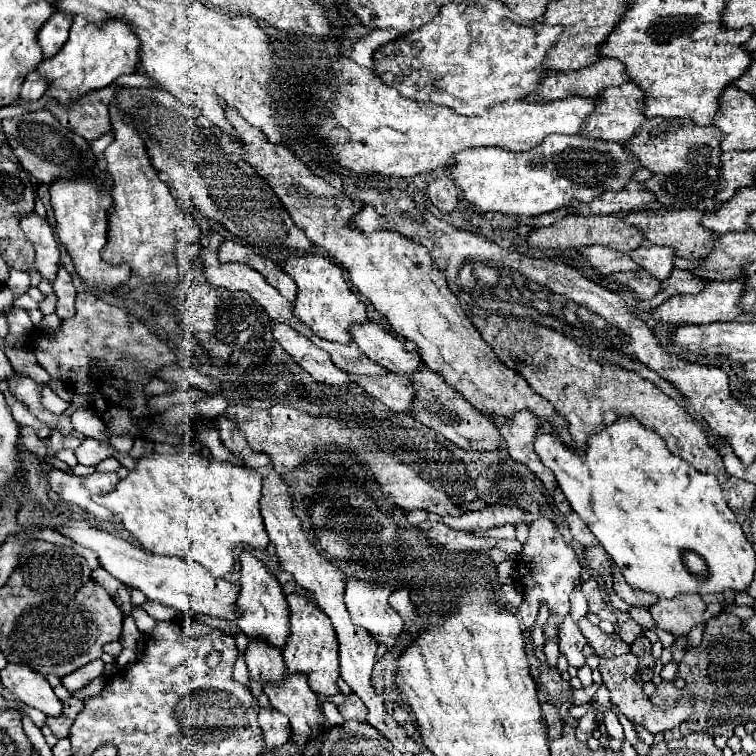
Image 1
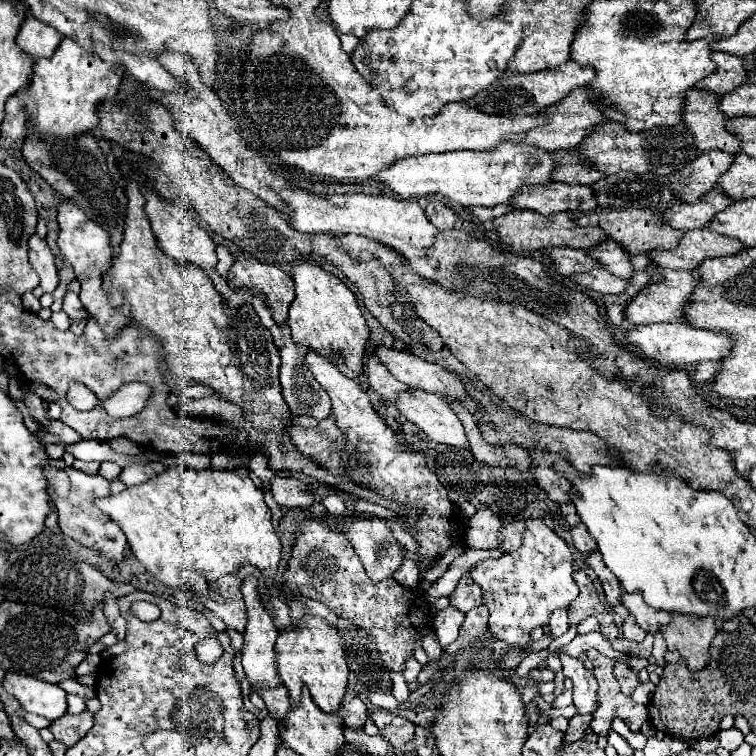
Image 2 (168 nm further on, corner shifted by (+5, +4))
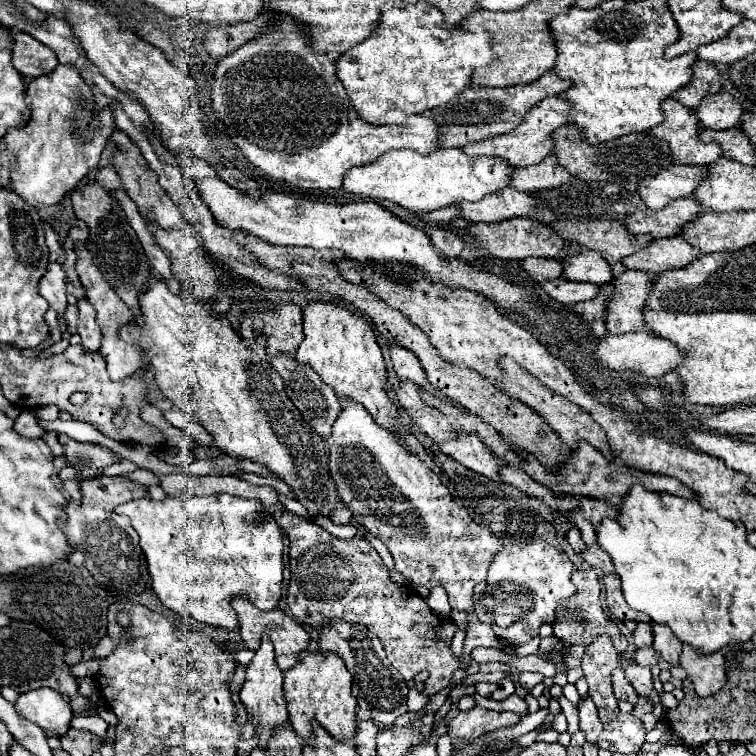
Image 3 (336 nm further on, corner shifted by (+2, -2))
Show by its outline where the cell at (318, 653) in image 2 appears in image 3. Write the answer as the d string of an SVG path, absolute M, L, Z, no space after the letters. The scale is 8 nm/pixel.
M306 652L292 670L284 672L284 698L290 714L290 724L306 744L313 742L312 719L340 742L356 736L356 698L352 696L350 686L352 676L340 656L336 656L334 652Z

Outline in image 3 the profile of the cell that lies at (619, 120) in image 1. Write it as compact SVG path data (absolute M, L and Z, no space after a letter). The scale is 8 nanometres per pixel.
M548 96L544 98L540 104L536 104L534 108L530 108L522 120L522 124L518 128L514 128L512 132L488 138L484 142L474 142L474 144L466 144L462 146L466 156L492 156L492 158L500 158L506 160L508 164L512 164L512 168L526 168L532 164L542 162L550 152L552 152L552 132L564 124L568 124L568 114L570 108L568 104L564 104L564 100L560 100L558 96Z

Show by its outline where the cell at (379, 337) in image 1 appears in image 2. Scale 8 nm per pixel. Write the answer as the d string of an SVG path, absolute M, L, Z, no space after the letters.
M383 344L373 346L373 352L387 366L387 370L403 384L411 388L421 388L425 392L439 392L449 400L459 400L467 406L469 412L477 412L475 400L465 392L463 384L457 380L455 374L447 372L439 364L425 362L421 356L415 356L409 348L395 350Z

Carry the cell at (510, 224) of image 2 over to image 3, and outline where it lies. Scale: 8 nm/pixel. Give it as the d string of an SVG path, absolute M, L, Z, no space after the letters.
M508 218L504 222L476 222L470 224L468 232L480 240L484 246L488 246L488 252L500 260L524 260L528 256L544 256L544 258L554 258L558 252L566 250L570 244L558 238L558 234L548 228L546 224L540 224L538 220L532 218Z

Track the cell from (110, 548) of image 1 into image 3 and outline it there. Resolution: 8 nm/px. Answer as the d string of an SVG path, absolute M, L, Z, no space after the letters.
M234 598L232 608L238 614L240 628L238 634L242 636L244 644L250 650L256 650L262 642L262 636L266 634L270 642L274 644L276 654L294 654L308 650L310 634L304 630L302 624L298 624L294 618L286 616L282 610L270 610L264 612L250 604L246 598Z

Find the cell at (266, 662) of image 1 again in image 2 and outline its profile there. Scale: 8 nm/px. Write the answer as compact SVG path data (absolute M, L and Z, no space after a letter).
M275 686L275 688L269 688L269 690L257 690L257 694L265 700L265 706L267 706L269 714L277 722L281 722L283 720L283 714L287 714L289 708L291 708L287 688L285 686Z

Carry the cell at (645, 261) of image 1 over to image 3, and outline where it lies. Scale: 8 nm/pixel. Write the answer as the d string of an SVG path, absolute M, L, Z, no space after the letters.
M588 250L586 254L566 256L562 260L562 278L572 282L590 282L590 284L606 284L612 280L610 264L598 254Z

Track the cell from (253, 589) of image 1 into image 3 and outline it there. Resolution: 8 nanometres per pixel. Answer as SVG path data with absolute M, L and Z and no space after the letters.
M264 636L262 646L256 650L254 660L246 668L246 682L244 682L242 690L240 690L240 702L244 704L244 708L246 708L248 716L250 716L250 722L254 726L256 748L266 750L268 748L268 740L272 738L276 728L282 726L284 722L288 722L286 700L282 696L282 680L284 680L284 674L274 662L274 648L272 648L268 636Z

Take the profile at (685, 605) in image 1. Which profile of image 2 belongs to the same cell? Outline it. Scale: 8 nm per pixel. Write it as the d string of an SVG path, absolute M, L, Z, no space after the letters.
M671 614L671 622L661 626L669 650L681 652L689 670L701 670L709 660L709 644L717 634L713 618L693 618Z

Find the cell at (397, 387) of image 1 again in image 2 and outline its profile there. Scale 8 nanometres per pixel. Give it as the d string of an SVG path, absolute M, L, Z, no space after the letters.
M405 390L393 402L397 410L409 418L434 442L467 448L467 438L459 418L447 400L425 390Z

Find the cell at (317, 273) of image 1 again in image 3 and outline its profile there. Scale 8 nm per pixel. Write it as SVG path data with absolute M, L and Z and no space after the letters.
M316 302L304 310L304 334L306 338L296 350L296 360L306 364L318 372L318 376L328 384L340 402L354 400L362 404L374 422L394 434L400 432L398 424L398 408L388 398L388 376L386 364L382 358L382 350L376 344L376 336L372 326L358 314L348 312L336 304Z

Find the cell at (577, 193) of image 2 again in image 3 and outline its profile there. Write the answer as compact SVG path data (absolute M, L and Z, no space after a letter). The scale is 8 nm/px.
M502 188L500 192L484 196L478 202L464 202L454 206L460 210L460 218L466 222L500 222L506 218L526 216L534 204L536 200L526 192Z

